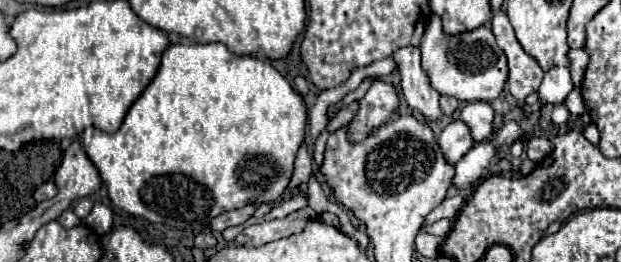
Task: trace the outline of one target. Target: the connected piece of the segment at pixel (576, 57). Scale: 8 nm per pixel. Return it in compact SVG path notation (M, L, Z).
M569 50L569 70L571 70L571 78L573 78L573 86L579 88L583 82L583 72L585 66L589 62L589 54L585 50Z

